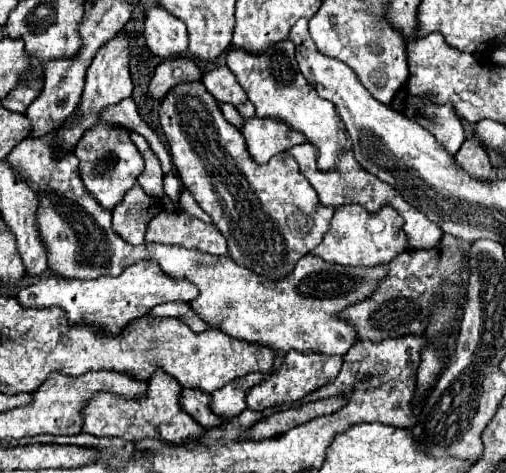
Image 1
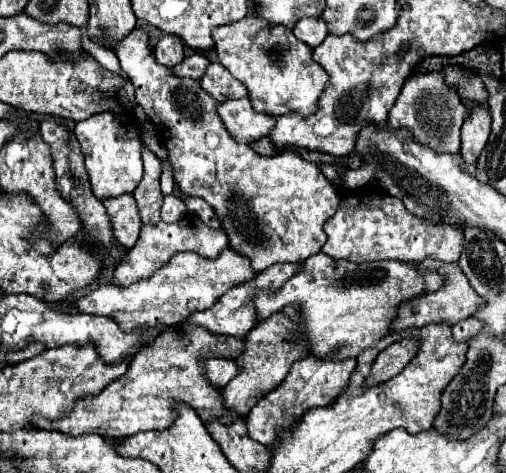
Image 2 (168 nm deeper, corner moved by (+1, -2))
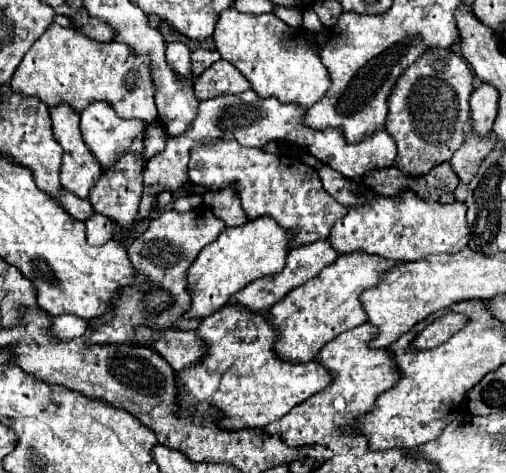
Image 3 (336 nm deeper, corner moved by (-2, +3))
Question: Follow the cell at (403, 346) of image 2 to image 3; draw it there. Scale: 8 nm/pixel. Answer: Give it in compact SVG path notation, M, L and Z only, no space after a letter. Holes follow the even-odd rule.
M447 313L445 317L433 321L423 333L417 335L417 339L413 341L413 345L417 349L433 349L441 343L445 343L447 339L451 339L457 331L461 331L467 325L469 317L461 315L461 313Z

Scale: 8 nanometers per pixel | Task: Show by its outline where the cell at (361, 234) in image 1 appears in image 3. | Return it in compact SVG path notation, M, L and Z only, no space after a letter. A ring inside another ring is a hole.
M411 191L403 193L401 201L395 197L377 197L363 207L349 209L349 213L335 223L329 241L341 255L363 251L397 261L419 261L429 255L459 253L467 247L469 225L465 215L465 203L441 205L437 201L423 201Z

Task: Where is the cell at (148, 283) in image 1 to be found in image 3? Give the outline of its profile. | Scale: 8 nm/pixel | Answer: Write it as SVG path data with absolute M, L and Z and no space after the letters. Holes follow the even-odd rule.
M259 217L255 221L247 221L241 227L225 229L217 241L207 245L195 263L189 269L189 291L193 297L191 309L185 313L185 317L209 317L209 313L219 311L227 305L229 297L235 295L239 289L249 285L251 281L275 275L279 269L283 269L287 259L287 245L291 243L291 233L283 229L281 225L275 225L271 217Z

